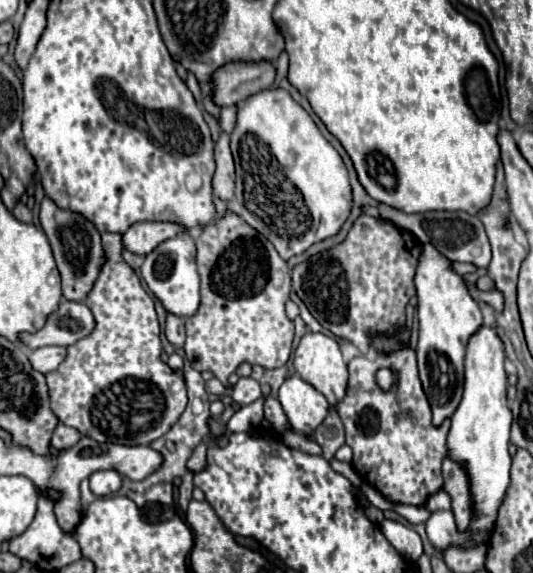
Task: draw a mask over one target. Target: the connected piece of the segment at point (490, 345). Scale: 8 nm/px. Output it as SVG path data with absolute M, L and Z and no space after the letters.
M482 325L466 345L466 379L464 379L464 395L462 401L452 415L452 427L448 433L448 449L450 457L466 463L466 471L470 477L470 493L476 509L476 517L472 521L472 529L490 531L496 521L498 507L504 501L504 495L510 485L510 425L512 411L506 401L506 385L508 377L504 371L504 343L496 331L496 327Z

